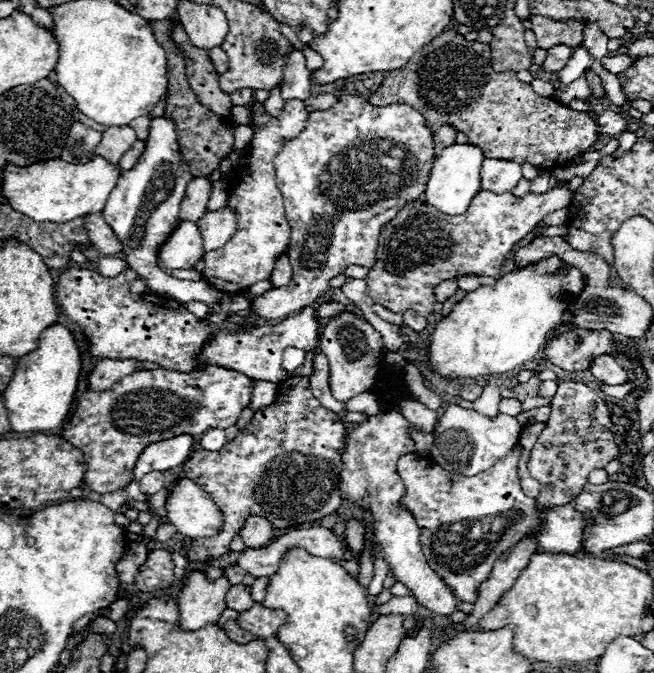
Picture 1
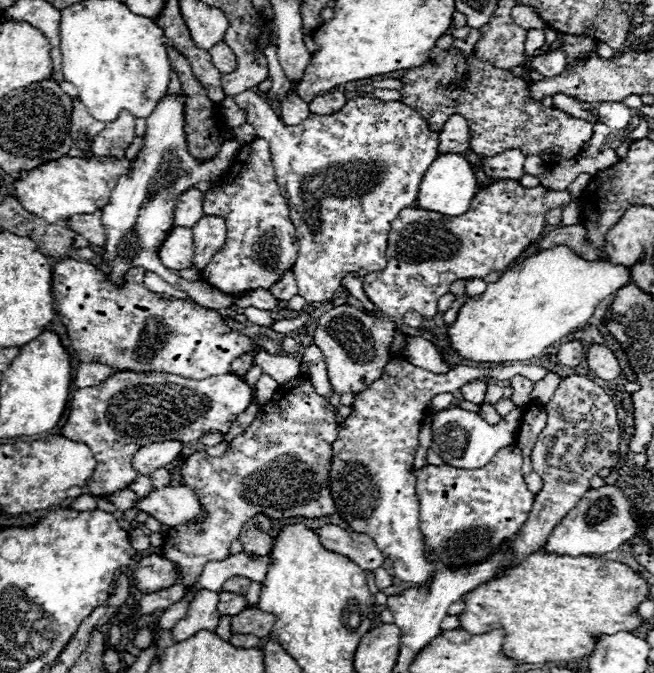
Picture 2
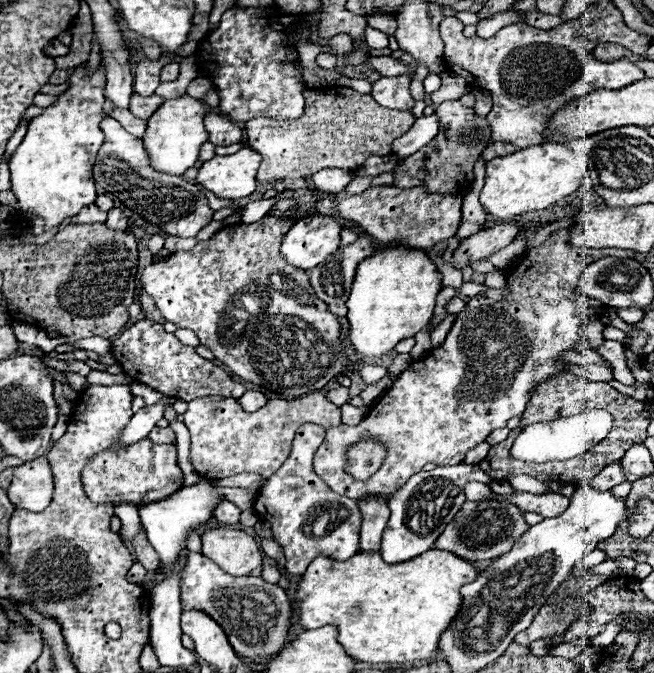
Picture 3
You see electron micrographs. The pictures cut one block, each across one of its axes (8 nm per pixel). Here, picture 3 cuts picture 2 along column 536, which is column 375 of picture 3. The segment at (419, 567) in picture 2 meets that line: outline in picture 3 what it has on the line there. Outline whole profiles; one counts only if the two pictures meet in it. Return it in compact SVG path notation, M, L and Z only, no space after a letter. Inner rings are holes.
M364 366L362 370L360 370L360 376L362 376L362 380L364 382L378 382L382 376L386 376L386 368L382 368L382 366Z

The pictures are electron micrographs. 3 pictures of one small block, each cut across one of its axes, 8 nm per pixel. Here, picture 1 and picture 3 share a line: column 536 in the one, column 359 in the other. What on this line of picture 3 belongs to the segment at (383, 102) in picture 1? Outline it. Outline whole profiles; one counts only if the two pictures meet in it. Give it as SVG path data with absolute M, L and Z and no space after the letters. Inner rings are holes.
M324 88L306 90L304 116L296 122L270 120L258 116L246 122L248 146L262 156L256 180L262 184L274 184L284 178L306 178L322 168L356 170L370 156L388 156L392 142L404 136L412 124L412 112L394 112L376 104L372 96L362 96L350 88ZM282 124L282 126L272 126Z

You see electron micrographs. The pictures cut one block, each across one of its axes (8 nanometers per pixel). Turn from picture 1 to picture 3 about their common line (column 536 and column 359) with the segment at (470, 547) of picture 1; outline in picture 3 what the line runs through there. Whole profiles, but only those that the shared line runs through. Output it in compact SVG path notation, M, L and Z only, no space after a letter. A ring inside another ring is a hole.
M302 424L296 432L292 452L282 468L268 478L254 502L260 520L272 524L272 532L286 556L286 572L300 576L306 572L314 556L348 560L360 552L360 522L362 514L356 500L338 496L324 484L312 468L312 456L324 441L326 430L317 424Z

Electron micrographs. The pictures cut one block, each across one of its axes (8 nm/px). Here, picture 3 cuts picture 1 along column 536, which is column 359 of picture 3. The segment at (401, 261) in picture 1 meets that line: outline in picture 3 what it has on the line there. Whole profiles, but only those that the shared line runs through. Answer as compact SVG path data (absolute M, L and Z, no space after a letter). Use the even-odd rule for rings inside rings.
M372 186L362 194L348 196L344 190L336 194L338 216L356 222L382 246L408 246L428 250L434 244L456 234L461 223L463 197L459 194L430 194L426 188ZM392 192L398 192L396 196Z

